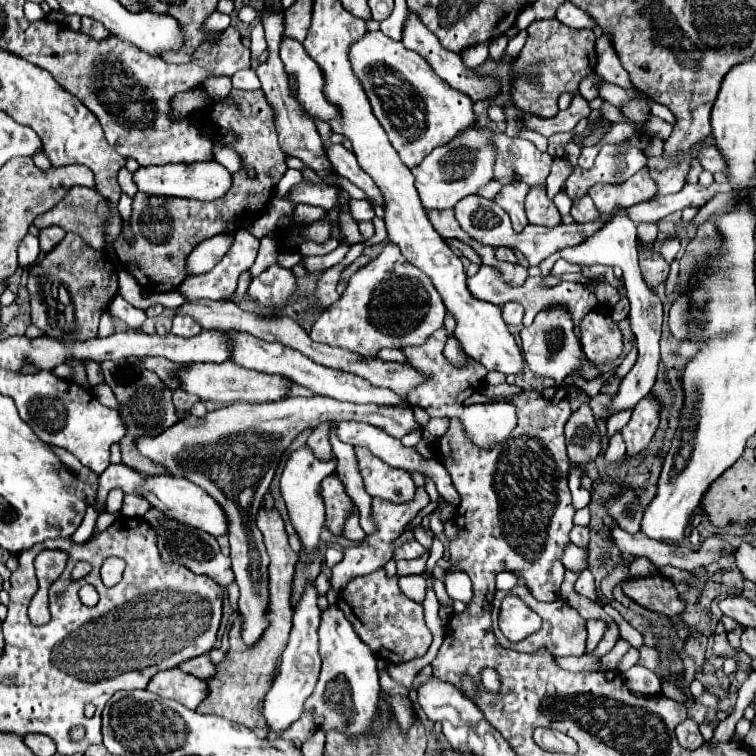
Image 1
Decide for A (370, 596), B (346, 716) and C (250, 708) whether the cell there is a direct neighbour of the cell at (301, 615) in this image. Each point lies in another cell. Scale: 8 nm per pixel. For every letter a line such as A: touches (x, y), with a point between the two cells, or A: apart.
A: apart
B: touches (320, 660)
C: touches (262, 706)

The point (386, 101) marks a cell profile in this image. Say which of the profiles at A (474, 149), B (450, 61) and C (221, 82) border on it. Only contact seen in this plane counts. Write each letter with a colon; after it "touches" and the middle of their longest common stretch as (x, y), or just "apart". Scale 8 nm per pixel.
A: touches (443, 144)
B: touches (435, 72)
C: apart

